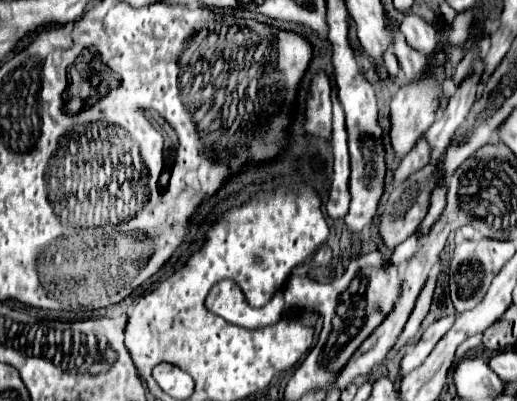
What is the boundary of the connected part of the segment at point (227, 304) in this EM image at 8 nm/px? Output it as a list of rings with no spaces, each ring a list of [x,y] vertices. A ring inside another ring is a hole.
[[[220,281],[210,289],[206,307],[228,323],[236,323],[246,329],[260,329],[280,319],[284,313],[284,295],[280,291],[262,309],[254,309],[248,305],[242,289],[234,281]]]

